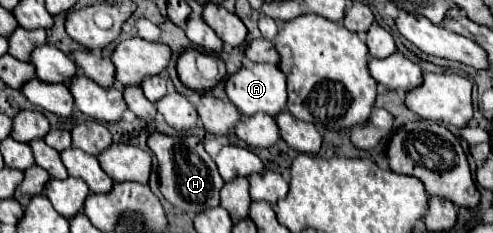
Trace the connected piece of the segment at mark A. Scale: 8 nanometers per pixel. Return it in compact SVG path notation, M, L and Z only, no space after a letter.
M277 66L241 68L227 78L225 92L243 116L265 112L275 118L287 108L287 80Z

